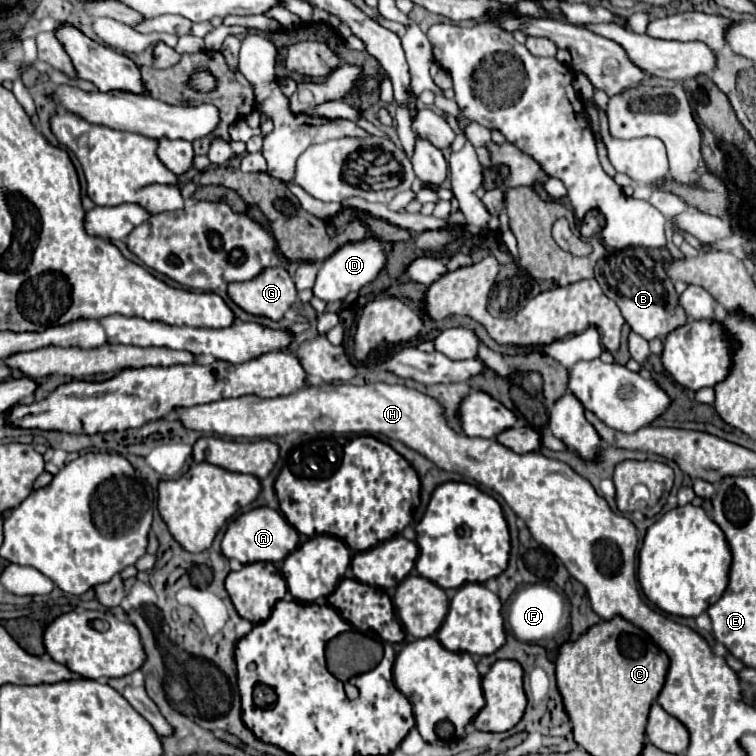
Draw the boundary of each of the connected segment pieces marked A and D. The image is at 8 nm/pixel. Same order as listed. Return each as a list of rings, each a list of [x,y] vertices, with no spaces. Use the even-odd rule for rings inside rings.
[[[257,507],[247,513],[241,513],[227,525],[227,531],[221,541],[221,553],[227,559],[237,559],[243,565],[255,561],[281,563],[283,555],[287,555],[287,551],[295,551],[295,547],[299,547],[299,533],[287,523],[287,519],[279,511],[271,507]]]
[[[371,237],[371,239],[359,241],[359,243],[347,243],[335,255],[331,255],[329,259],[325,259],[319,265],[317,279],[313,285],[313,295],[325,303],[341,301],[351,291],[359,291],[361,287],[371,283],[383,271],[385,271],[385,251],[383,251],[383,245],[379,239]]]

